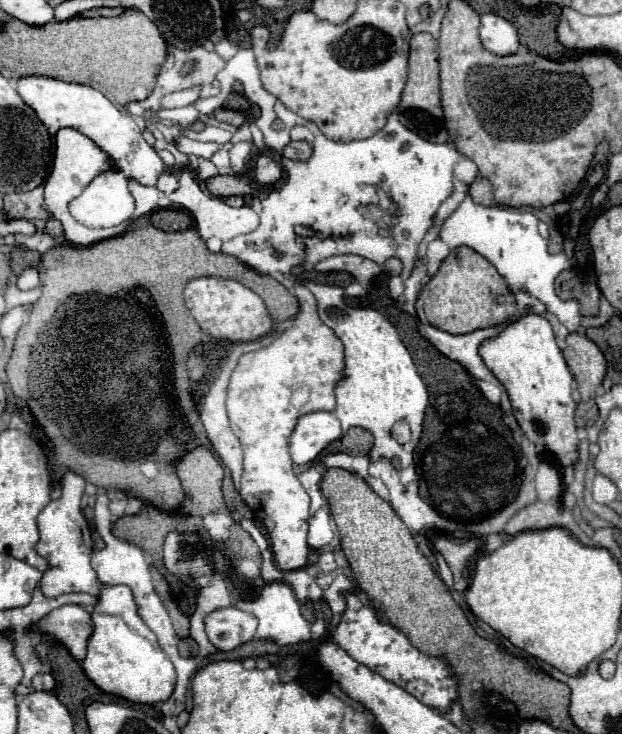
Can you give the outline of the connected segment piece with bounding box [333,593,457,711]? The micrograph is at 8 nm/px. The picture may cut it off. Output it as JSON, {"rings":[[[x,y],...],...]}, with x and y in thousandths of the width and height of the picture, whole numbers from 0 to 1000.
{"rings":[[[580,808],[558,811],[558,832],[551,835],[548,849],[535,862],[535,873],[571,901],[580,901],[580,906],[600,911],[622,928],[645,933],[645,939],[664,944],[664,950],[703,969],[719,969],[725,955],[735,952],[735,928],[722,906],[706,895],[690,895],[677,890],[641,857],[616,849]]]}

